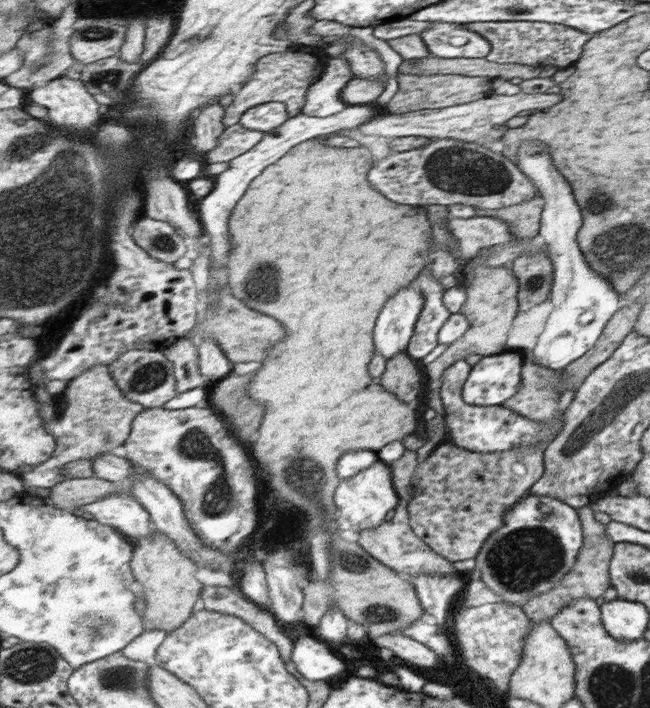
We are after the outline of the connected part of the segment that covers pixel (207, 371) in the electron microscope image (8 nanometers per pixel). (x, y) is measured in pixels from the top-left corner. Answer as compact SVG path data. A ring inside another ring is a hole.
M203 340L199 344L202 374L210 378L208 385L215 386L233 370L233 363L224 356L216 340Z

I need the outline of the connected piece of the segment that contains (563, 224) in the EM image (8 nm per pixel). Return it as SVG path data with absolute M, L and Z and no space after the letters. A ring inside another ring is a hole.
M528 140L518 146L516 154L519 161L516 166L533 182L544 198L539 234L544 237L547 256L554 266L553 288L550 288L554 309L536 346L529 352L534 358L534 364L550 370L563 370L596 344L608 320L620 309L620 298L614 286L588 266L578 248L575 239L582 227L582 214L571 187L553 166L554 162L549 156L550 148L540 140Z

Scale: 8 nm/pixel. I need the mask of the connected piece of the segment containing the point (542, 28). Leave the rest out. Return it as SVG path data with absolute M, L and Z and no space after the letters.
M506 21L495 23L466 23L466 30L472 30L484 36L490 42L490 52L485 56L488 62L504 65L528 65L544 67L554 65L568 68L577 62L585 50L585 44L592 38L590 33L579 31L563 24L541 23L532 21Z

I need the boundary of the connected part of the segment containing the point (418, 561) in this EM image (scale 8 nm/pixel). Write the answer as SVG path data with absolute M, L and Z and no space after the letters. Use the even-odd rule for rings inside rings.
M406 500L398 504L397 510L378 528L360 532L359 542L370 556L380 560L382 564L392 568L406 578L422 576L422 574L442 574L442 576L458 576L458 571L452 565L453 561L434 552L424 540L420 540L410 524Z

